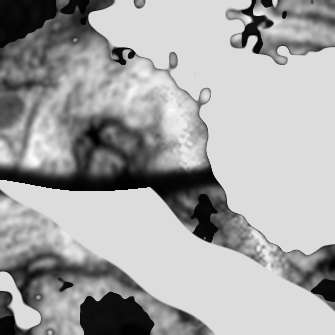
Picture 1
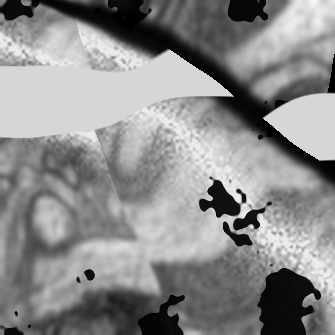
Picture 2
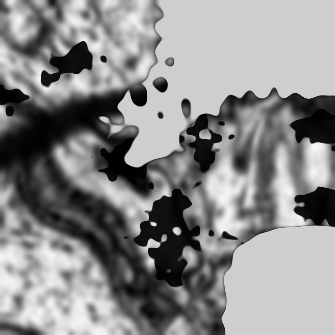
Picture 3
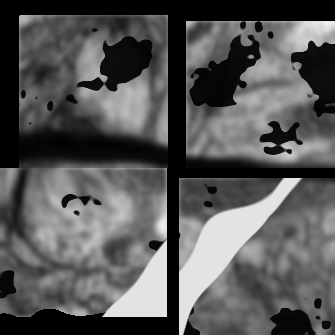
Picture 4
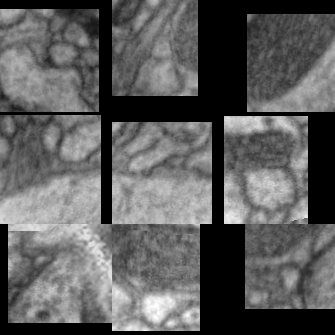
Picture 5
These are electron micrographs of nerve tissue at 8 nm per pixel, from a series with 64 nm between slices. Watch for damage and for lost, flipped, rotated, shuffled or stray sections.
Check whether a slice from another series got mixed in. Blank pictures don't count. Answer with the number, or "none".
3

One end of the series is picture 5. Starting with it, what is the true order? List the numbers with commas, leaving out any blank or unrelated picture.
5, 2, 4, 1

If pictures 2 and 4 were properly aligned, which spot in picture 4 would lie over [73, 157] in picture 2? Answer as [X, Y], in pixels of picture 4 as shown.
[86, 122]

